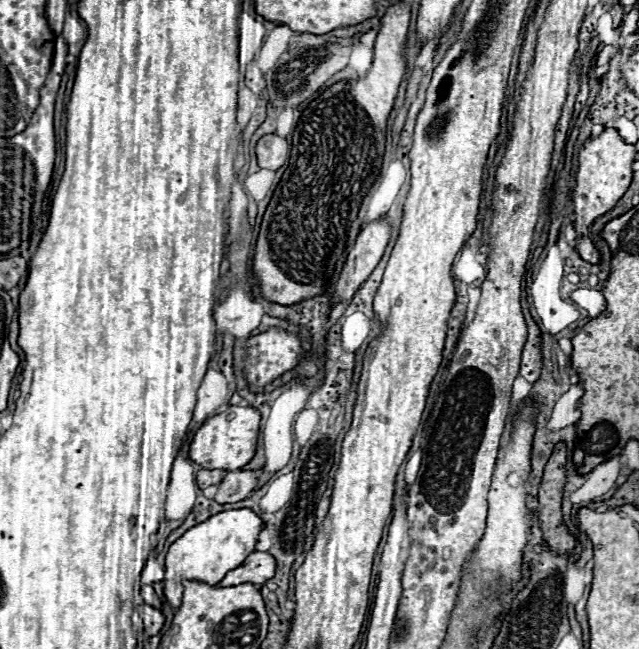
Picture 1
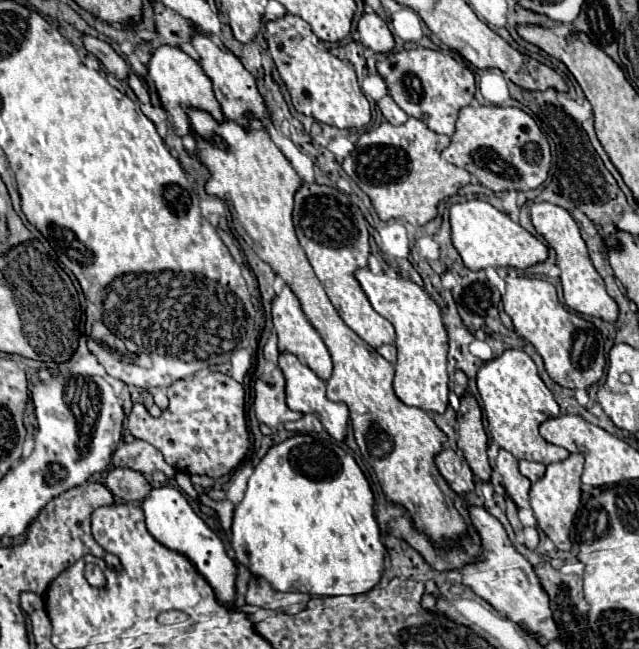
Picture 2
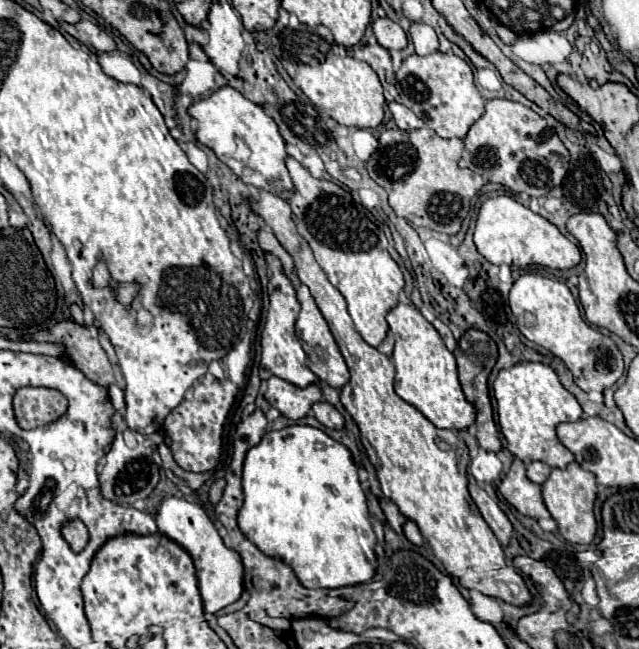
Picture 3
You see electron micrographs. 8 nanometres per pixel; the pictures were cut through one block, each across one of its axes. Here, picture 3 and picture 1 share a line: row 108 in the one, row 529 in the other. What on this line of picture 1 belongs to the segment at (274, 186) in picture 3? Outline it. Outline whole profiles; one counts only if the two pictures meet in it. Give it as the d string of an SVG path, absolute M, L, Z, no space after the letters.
M250 508L224 510L216 516L210 516L206 522L186 530L166 554L166 578L164 578L164 596L172 608L178 608L182 602L182 582L200 580L218 584L224 574L238 568L258 544L258 536L264 528L264 520Z

